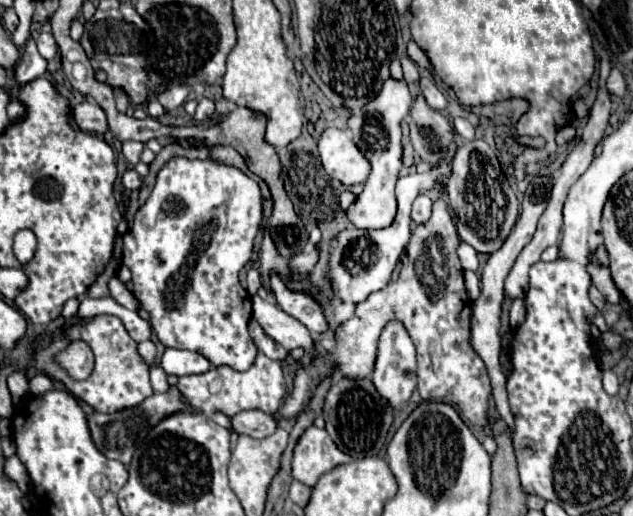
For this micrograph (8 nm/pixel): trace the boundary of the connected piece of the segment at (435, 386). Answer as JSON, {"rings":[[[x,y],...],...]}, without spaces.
{"rings":[[[445,177],[439,179],[439,197],[433,201],[433,215],[425,223],[415,227],[411,241],[405,249],[405,255],[401,255],[403,269],[399,279],[390,282],[381,291],[371,293],[365,301],[357,305],[355,317],[341,323],[341,327],[335,331],[337,347],[331,355],[315,359],[309,367],[301,367],[297,371],[295,387],[289,393],[283,407],[279,409],[283,417],[295,417],[303,411],[303,405],[313,395],[313,387],[325,373],[339,371],[345,377],[371,375],[385,319],[401,317],[417,347],[419,395],[425,401],[445,401],[457,405],[459,415],[463,417],[465,423],[481,427],[489,423],[487,405],[489,405],[491,385],[481,357],[471,347],[471,333],[469,333],[471,301],[463,295],[465,293],[463,269],[457,257],[459,235],[449,215],[447,201],[441,197],[443,189],[445,189]]]}

